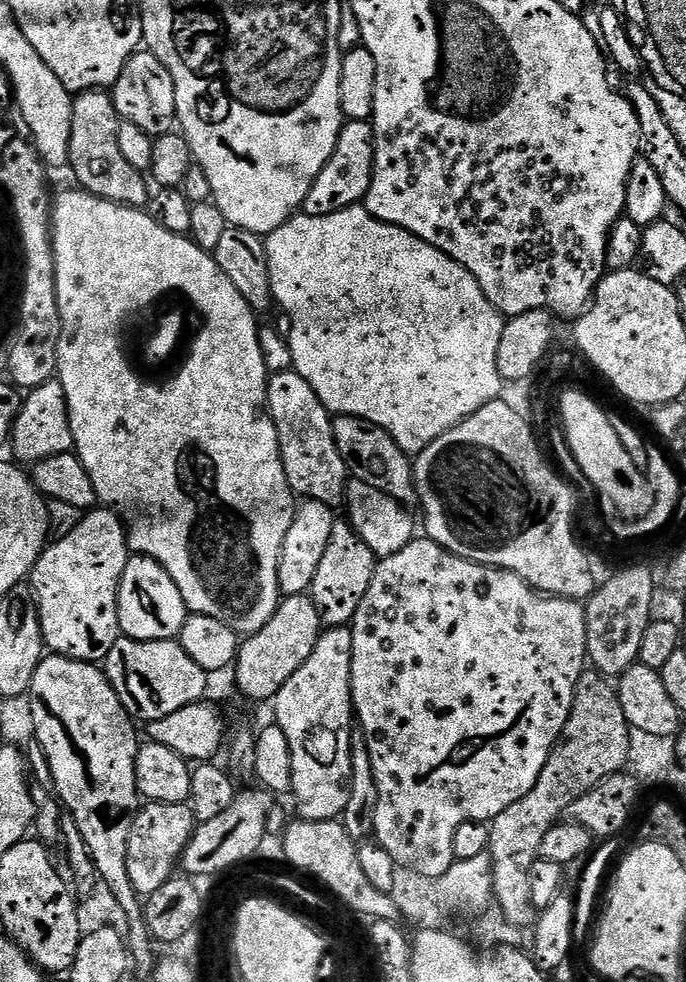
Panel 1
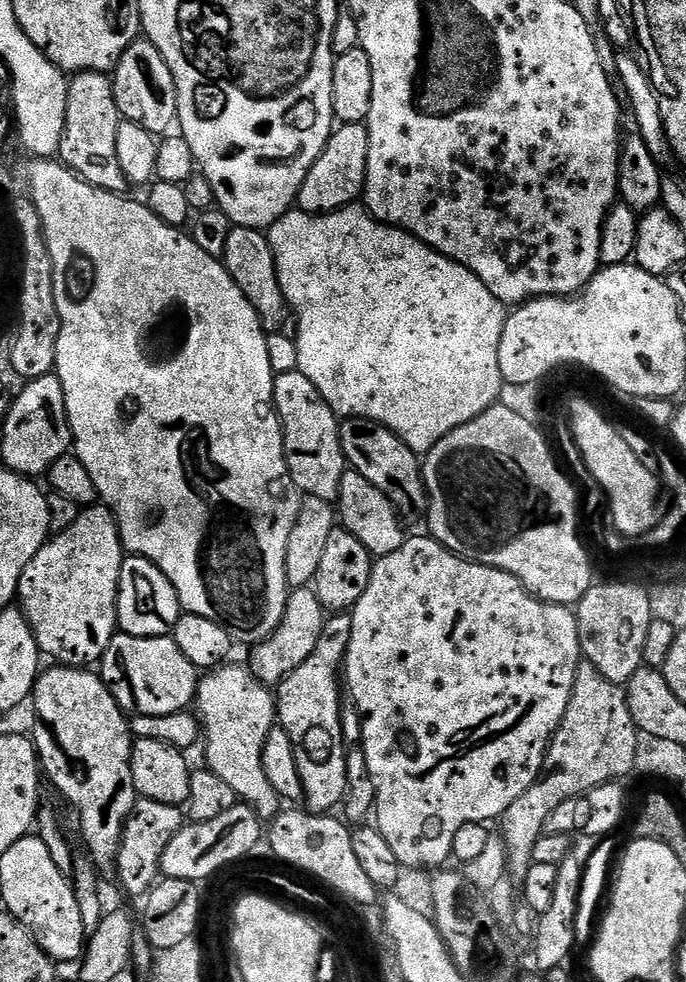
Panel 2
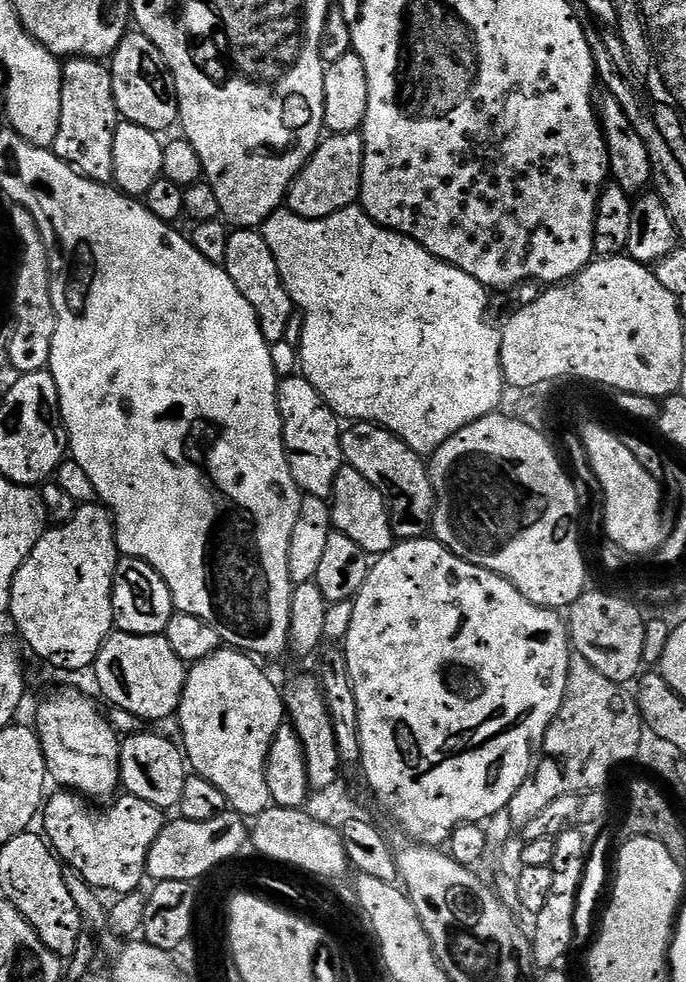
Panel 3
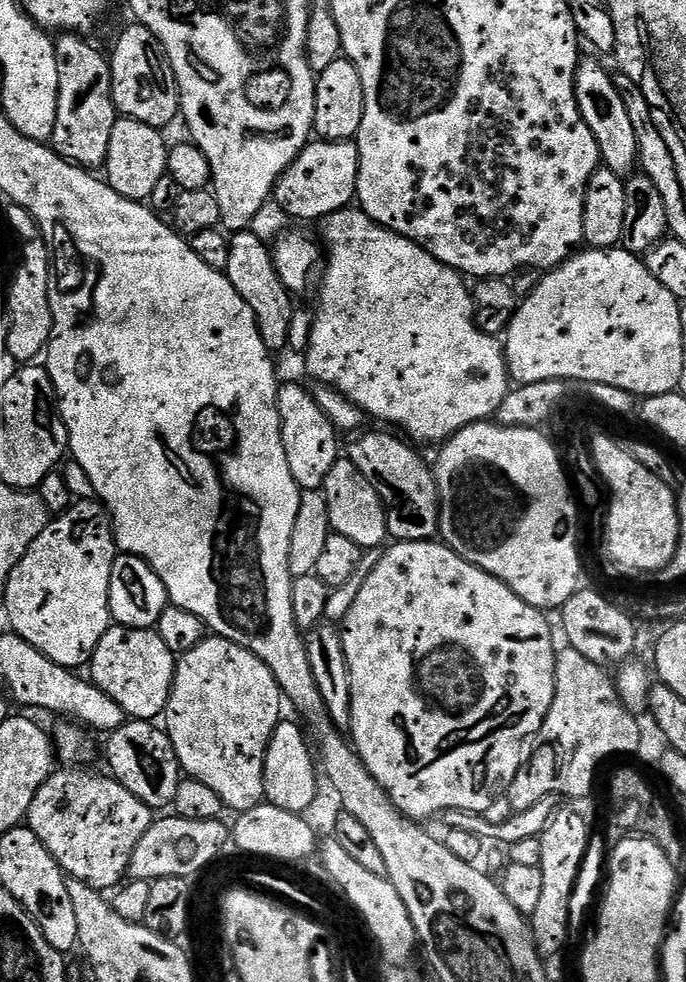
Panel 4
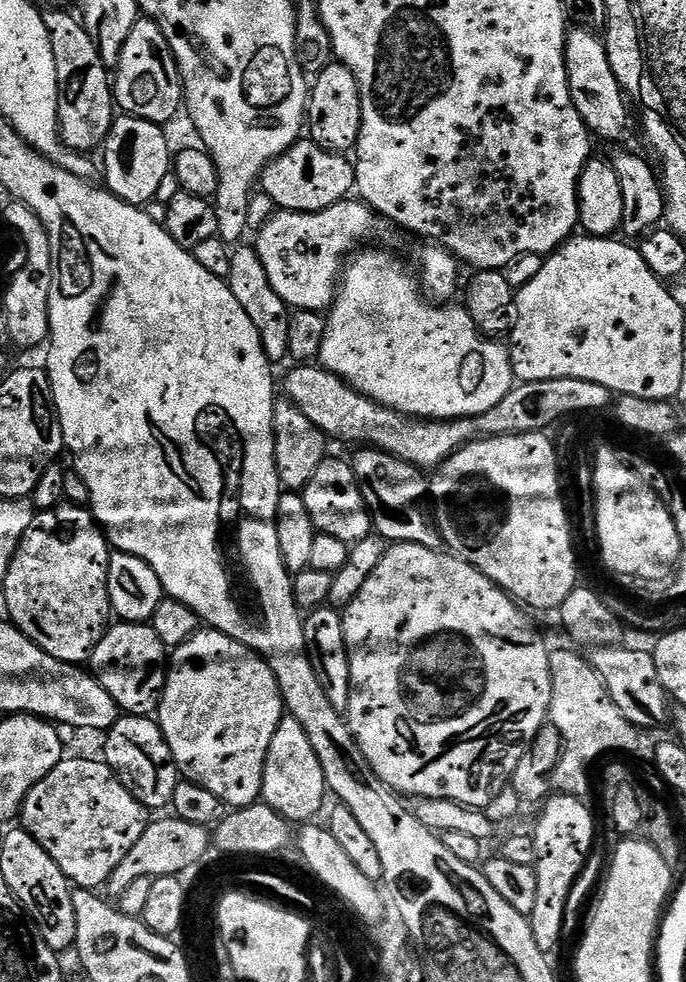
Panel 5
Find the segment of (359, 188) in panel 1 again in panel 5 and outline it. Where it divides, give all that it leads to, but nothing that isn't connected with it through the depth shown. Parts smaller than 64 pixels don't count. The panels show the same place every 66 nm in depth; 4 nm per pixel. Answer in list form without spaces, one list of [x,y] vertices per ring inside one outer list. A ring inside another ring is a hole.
[[[301,138],[278,157],[271,160],[258,181],[262,191],[283,211],[316,212],[326,210],[353,195],[356,165],[347,155],[328,152],[311,138]]]

